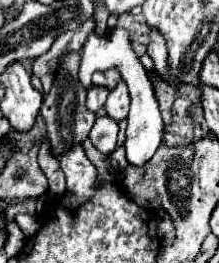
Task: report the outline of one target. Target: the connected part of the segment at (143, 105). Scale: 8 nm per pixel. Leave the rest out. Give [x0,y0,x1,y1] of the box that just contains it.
[81,26,163,166]

